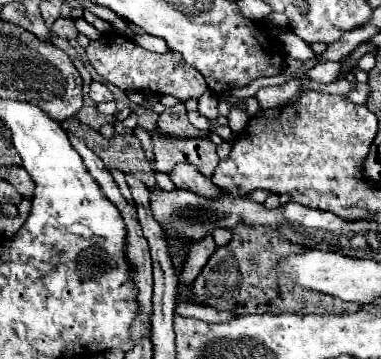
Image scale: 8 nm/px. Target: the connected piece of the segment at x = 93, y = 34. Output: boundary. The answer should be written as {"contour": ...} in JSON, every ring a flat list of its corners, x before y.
{"contour":[[83,18,76,19,75,25,77,30,86,35,90,40,97,40,101,37,102,33,99,32,95,27,86,22]]}

